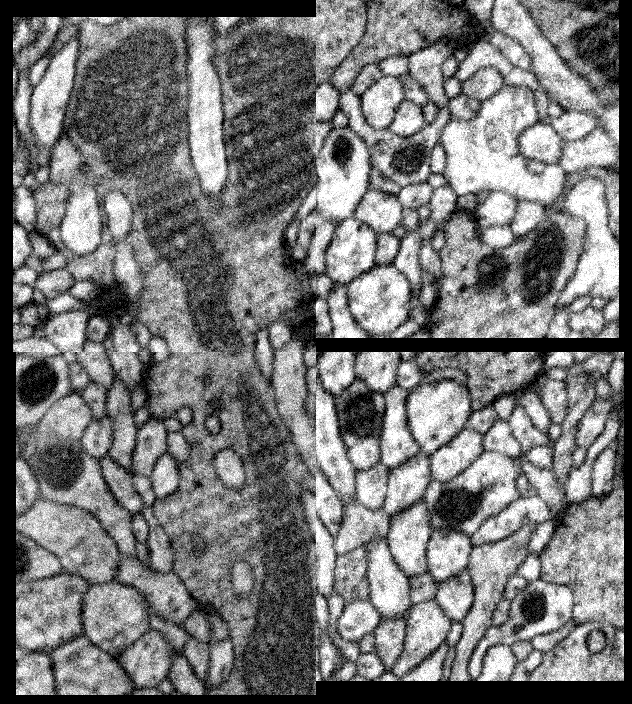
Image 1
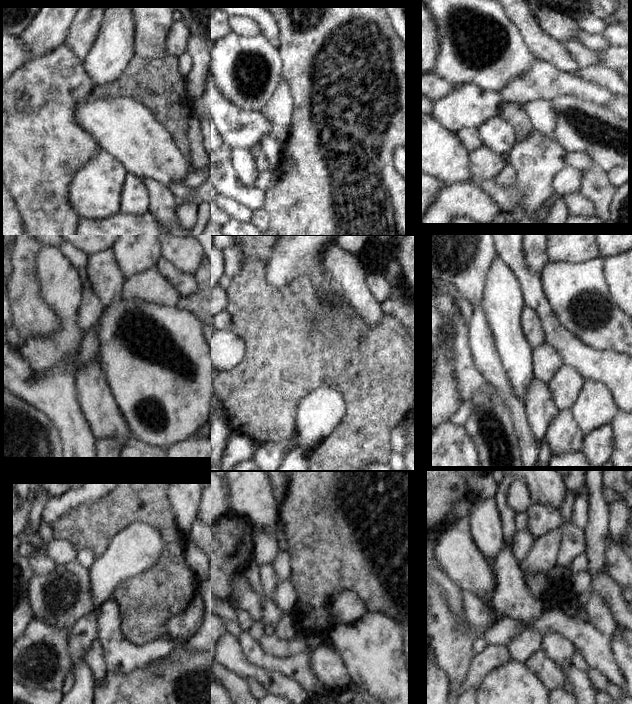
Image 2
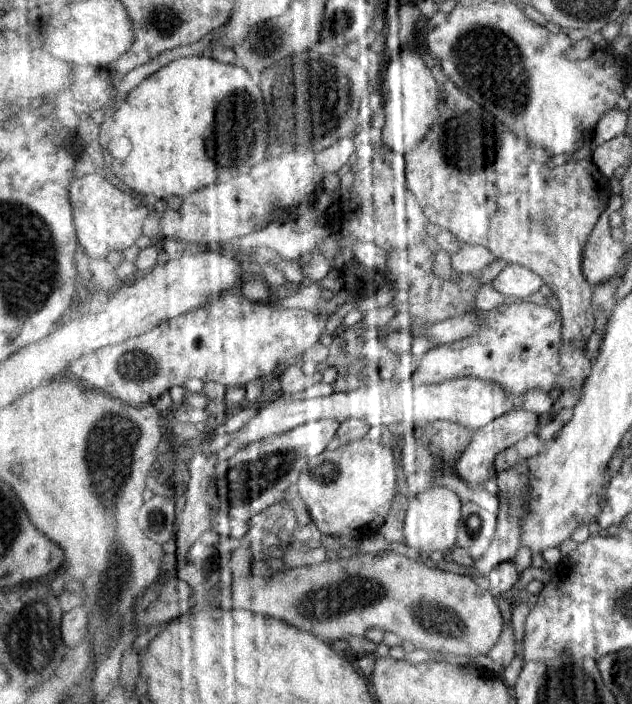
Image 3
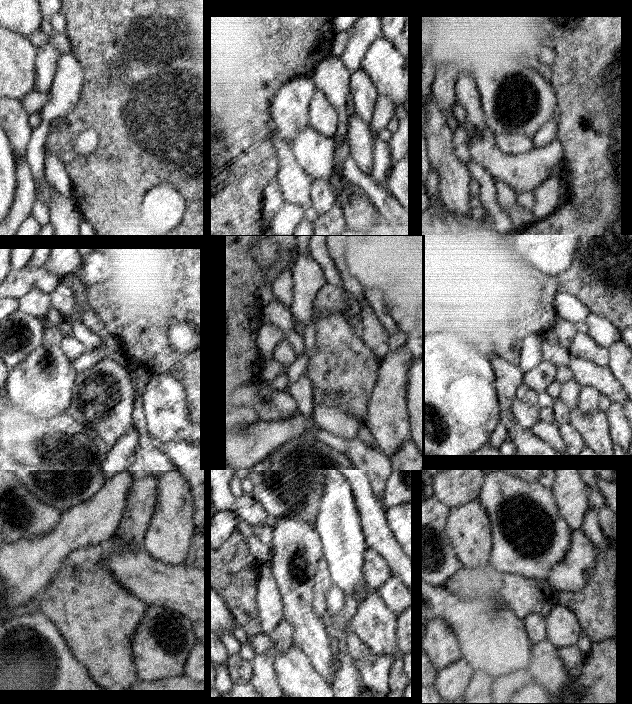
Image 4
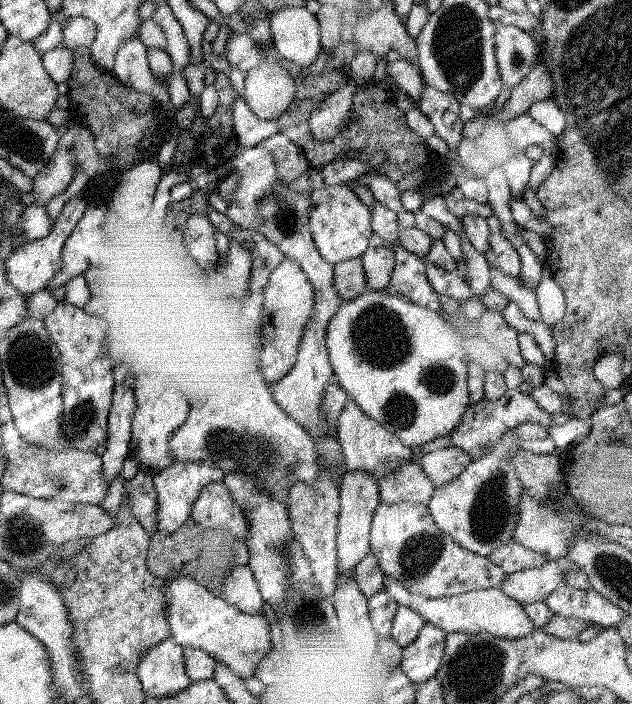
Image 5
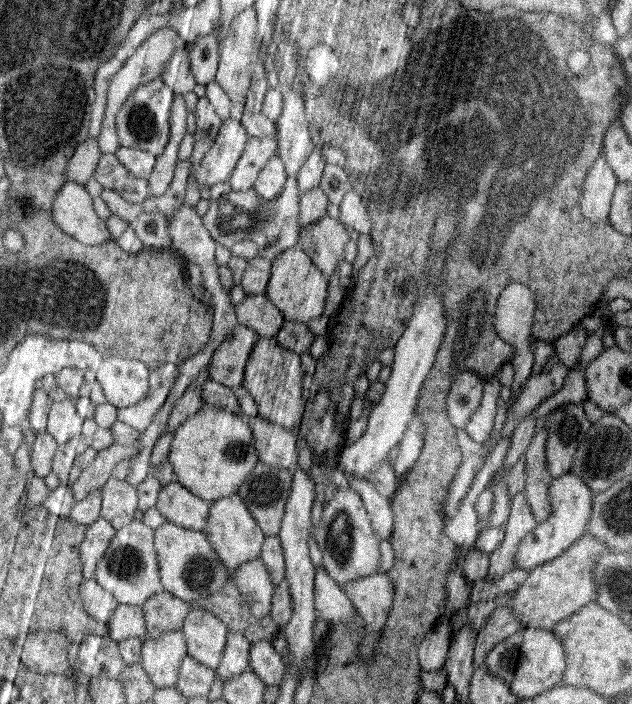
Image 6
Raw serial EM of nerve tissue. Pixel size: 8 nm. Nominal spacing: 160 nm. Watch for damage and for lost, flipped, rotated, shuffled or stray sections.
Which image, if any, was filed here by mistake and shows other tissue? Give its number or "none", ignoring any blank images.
3

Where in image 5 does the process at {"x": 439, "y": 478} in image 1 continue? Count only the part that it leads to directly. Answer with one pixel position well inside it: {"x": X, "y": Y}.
{"x": 444, "y": 466}

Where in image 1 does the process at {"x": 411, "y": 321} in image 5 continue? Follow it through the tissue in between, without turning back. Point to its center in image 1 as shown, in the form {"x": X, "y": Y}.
{"x": 436, "y": 412}

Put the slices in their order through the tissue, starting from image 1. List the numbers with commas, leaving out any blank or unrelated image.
1, 6, 4, 2, 5

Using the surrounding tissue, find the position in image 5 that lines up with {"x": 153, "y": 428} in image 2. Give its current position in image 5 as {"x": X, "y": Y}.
{"x": 409, "y": 438}

